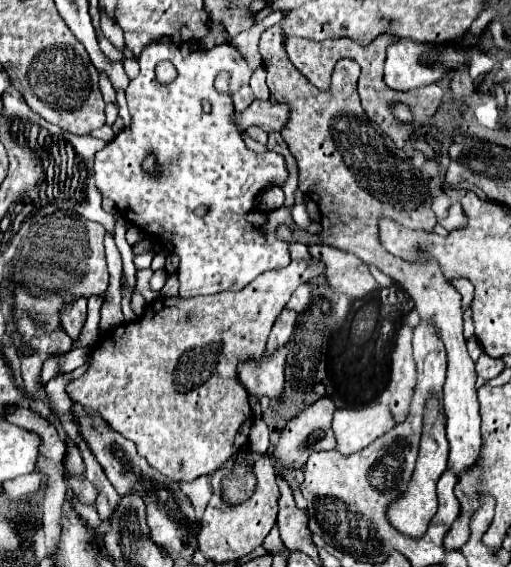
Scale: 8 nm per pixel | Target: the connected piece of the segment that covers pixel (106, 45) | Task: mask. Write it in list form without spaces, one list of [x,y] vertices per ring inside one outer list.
[[[101,30],[96,31],[97,39],[99,41],[99,47],[101,51],[111,60],[118,61],[121,63],[121,60],[124,59],[122,52],[118,51],[111,42],[104,36]]]

